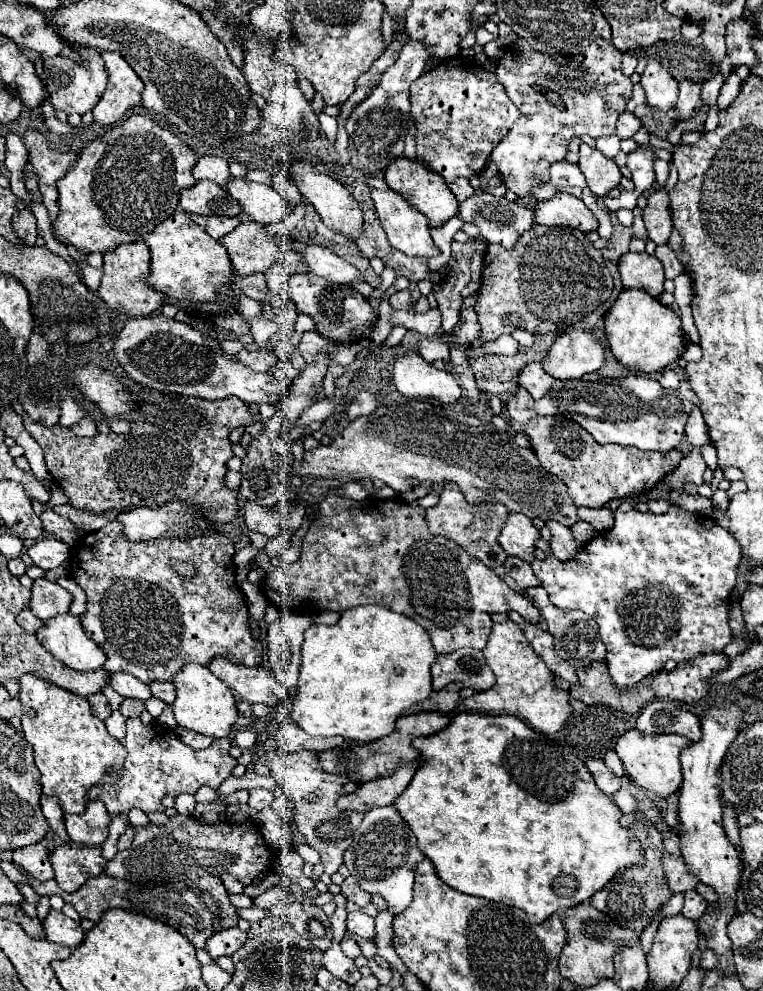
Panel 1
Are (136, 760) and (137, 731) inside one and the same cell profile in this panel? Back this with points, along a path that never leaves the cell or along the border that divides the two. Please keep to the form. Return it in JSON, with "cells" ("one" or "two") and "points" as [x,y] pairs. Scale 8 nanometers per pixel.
{"cells":"one","points":[[132,743],[131,729]]}

